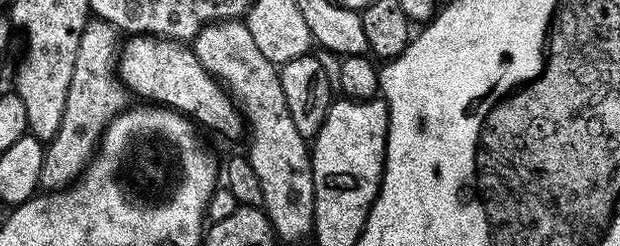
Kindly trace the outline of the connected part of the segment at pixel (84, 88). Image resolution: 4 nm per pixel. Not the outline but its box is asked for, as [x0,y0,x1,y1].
[39,18,127,191]

